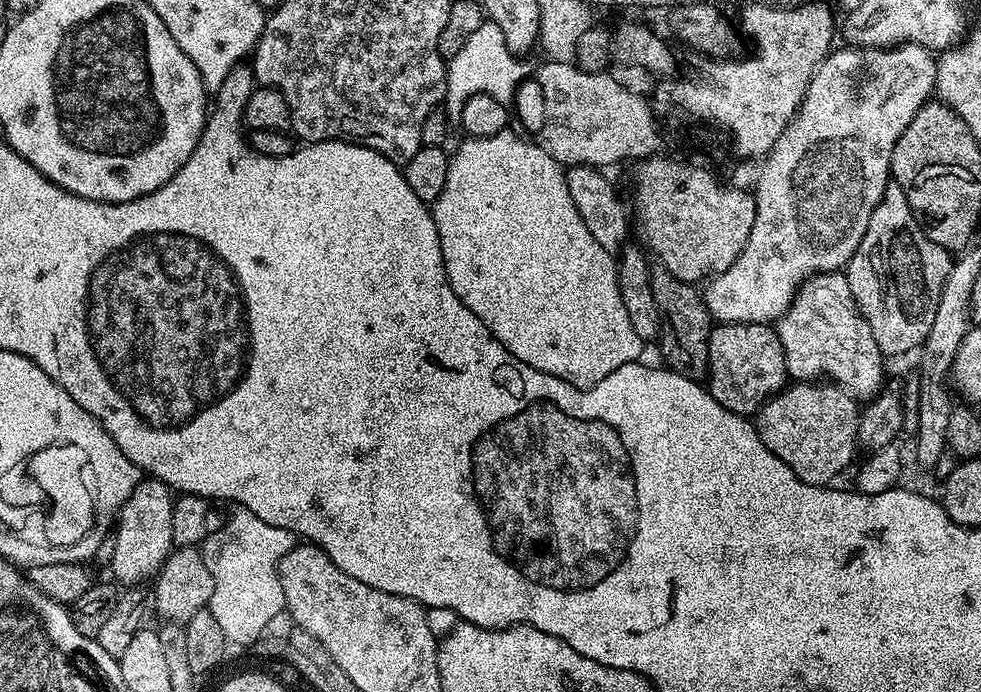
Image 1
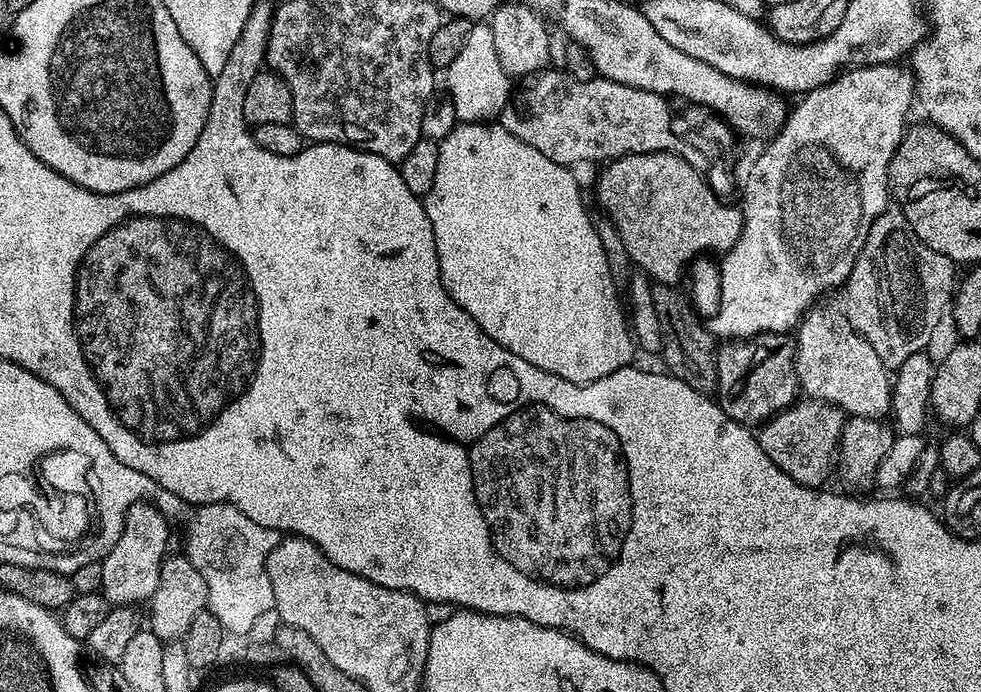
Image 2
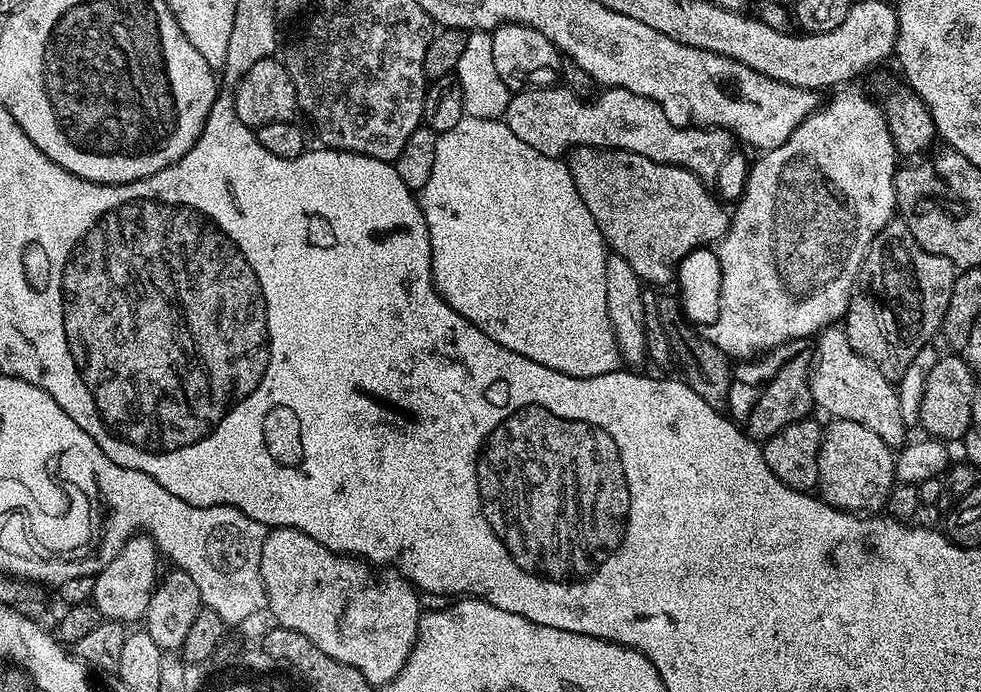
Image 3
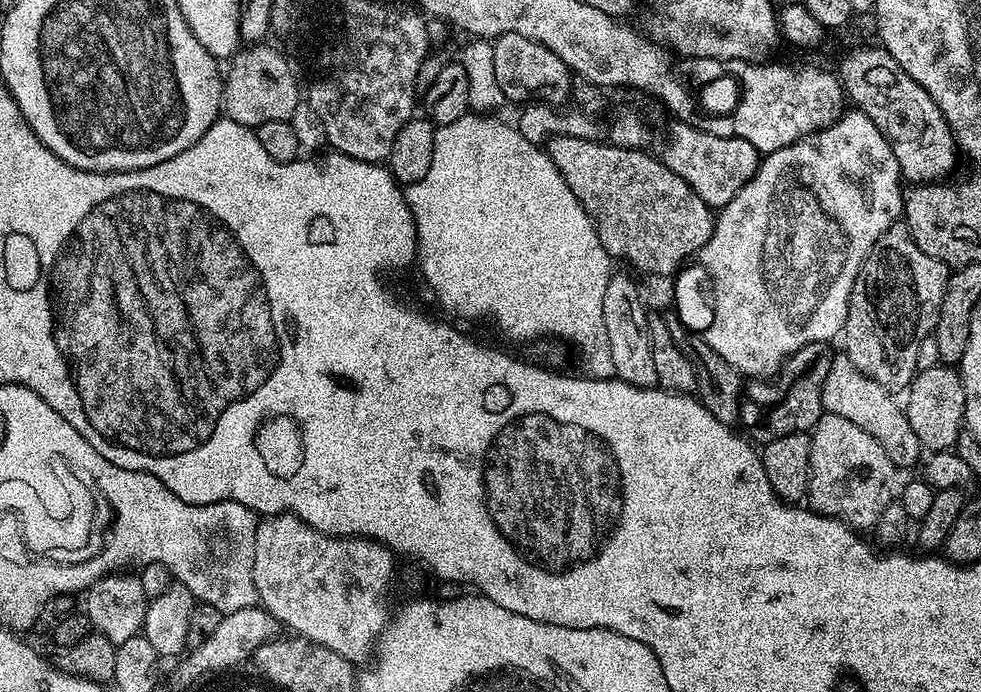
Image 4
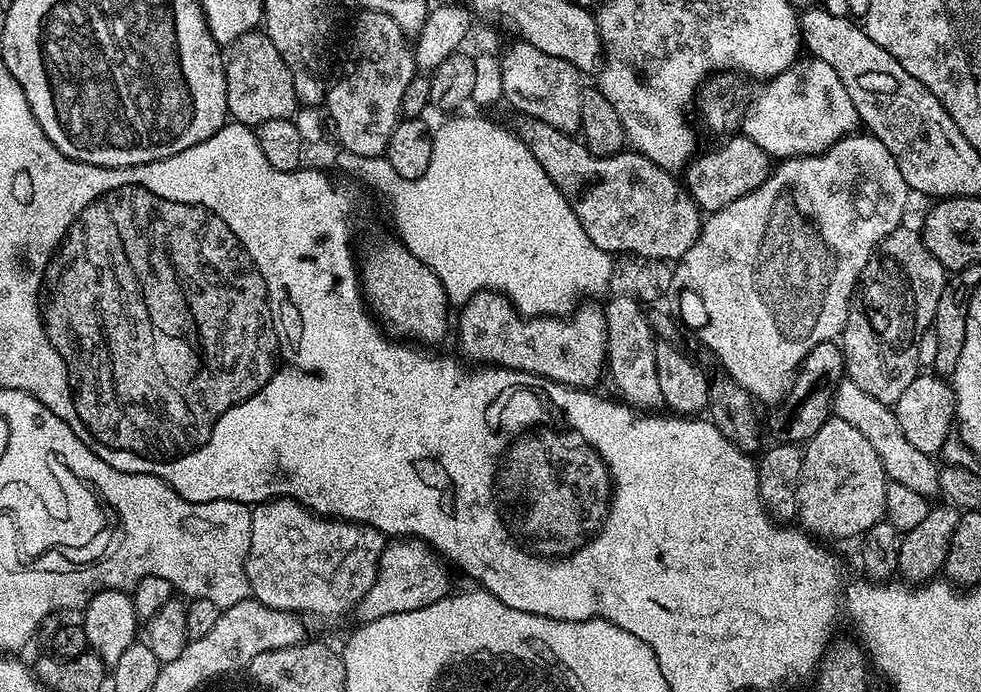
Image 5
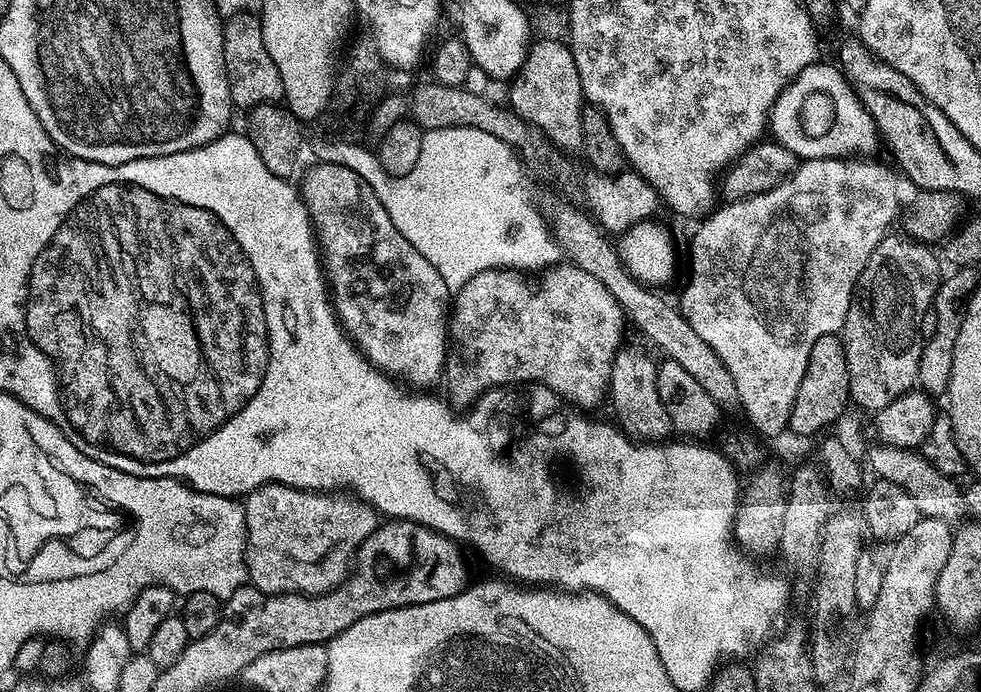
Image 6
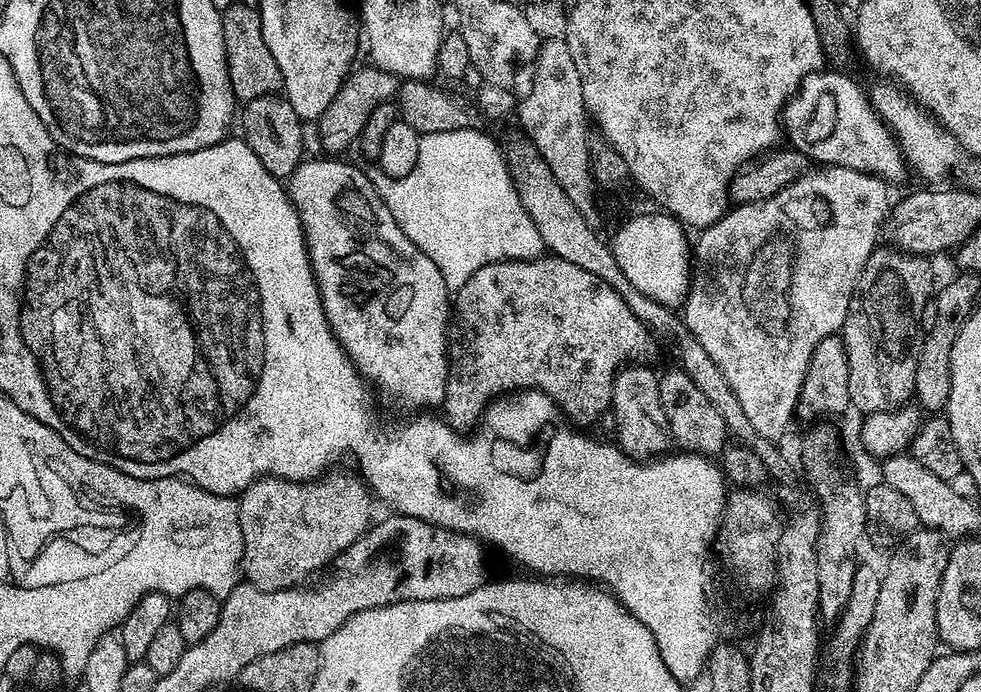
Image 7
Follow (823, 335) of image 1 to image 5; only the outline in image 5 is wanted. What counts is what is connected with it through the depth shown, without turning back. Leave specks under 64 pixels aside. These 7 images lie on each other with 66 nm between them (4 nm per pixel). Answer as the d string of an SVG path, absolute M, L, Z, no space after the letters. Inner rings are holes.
M845 378L836 385L836 390L832 393L832 412L842 418L842 422L850 422L850 426L862 430L866 442L870 442L870 446L878 450L878 458L882 458L882 466L889 481L908 486L927 498L941 495L938 464L932 461L935 459L929 453L918 450L907 440L906 434L902 434L902 426L898 426L896 413L889 405L878 402L878 398L870 398L870 394L862 390L862 386Z

